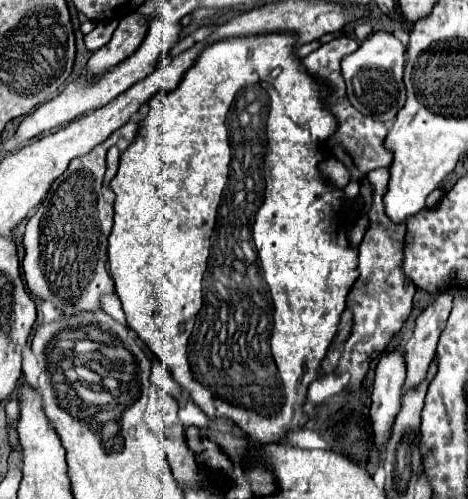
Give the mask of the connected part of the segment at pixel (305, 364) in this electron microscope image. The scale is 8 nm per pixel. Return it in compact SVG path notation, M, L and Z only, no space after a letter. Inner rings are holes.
M273 32L225 38L207 44L173 92L159 92L149 100L149 112L139 122L139 132L121 154L119 170L109 182L109 190L115 194L113 230L109 234L109 272L129 328L133 328L137 336L161 358L171 378L189 394L207 418L231 420L251 440L252 448L259 444L279 444L283 436L305 428L311 420L311 416L303 412L307 388L319 378L319 374L323 374L321 362L337 334L347 294L351 284L355 284L355 264L359 262L359 250L349 244L347 236L337 236L339 228L333 226L333 220L343 212L347 198L343 190L333 188L329 178L319 170L319 164L330 157L325 142L337 128L337 120L327 108L327 96L333 88L319 84L319 78L303 70L295 42L295 32Z

